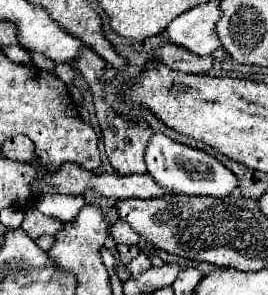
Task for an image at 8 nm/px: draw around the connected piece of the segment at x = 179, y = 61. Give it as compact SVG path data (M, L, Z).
M165 44L165 46L157 48L155 56L159 58L159 62L163 62L175 70L187 72L187 74L189 72L191 74L207 74L215 66L215 56L199 58L197 54L189 54L189 50L183 50L181 46L175 46L175 44Z

